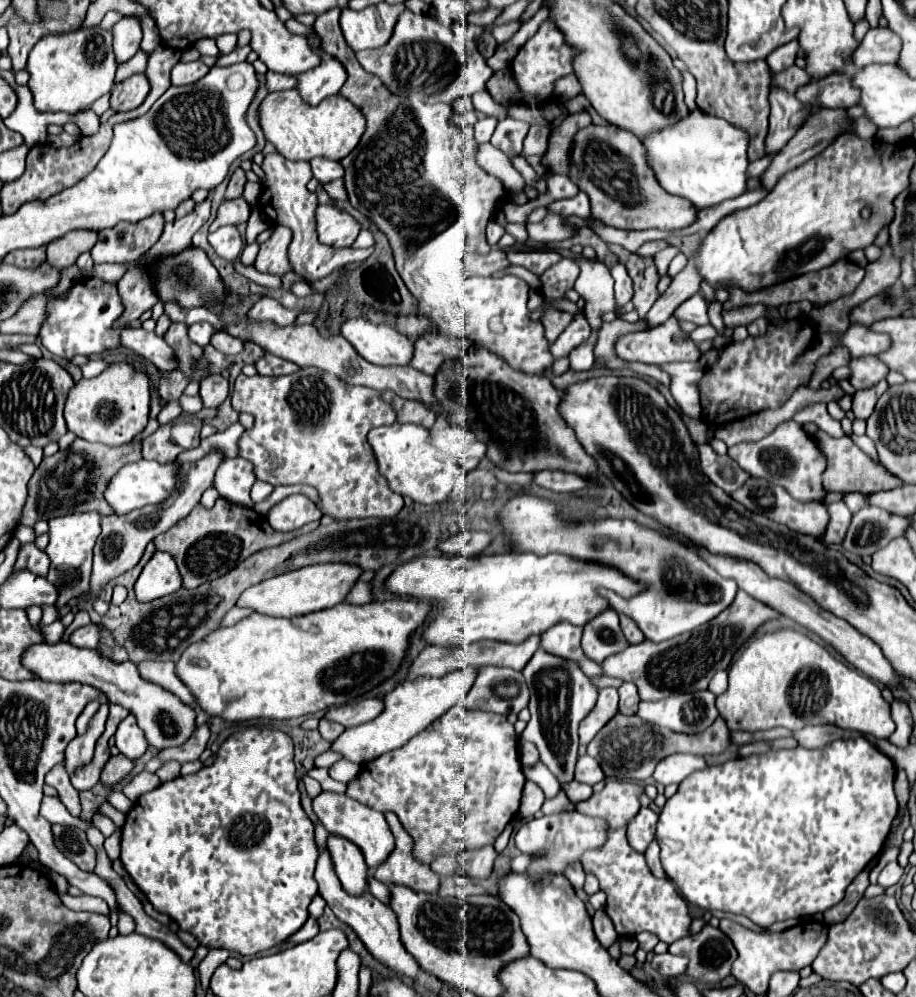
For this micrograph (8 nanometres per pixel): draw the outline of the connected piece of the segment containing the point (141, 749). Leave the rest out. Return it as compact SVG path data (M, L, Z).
M131 714L119 724L115 740L117 740L115 746L119 748L119 752L125 754L129 760L137 760L139 756L143 756L149 746L143 736L143 730L137 726L135 716L131 716Z

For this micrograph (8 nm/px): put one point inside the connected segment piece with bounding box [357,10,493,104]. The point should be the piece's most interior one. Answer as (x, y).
(422, 56)

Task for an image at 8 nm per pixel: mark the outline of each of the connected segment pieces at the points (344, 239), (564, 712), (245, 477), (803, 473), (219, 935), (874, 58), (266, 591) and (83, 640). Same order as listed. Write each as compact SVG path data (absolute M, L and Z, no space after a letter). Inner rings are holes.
M335 206L317 208L317 234L321 244L347 248L355 240L359 228L361 226L347 212Z
M541 648L527 662L527 668L523 668L523 676L531 692L531 720L523 730L523 740L529 740L537 746L541 762L555 774L559 784L565 786L573 782L579 748L579 722L593 710L597 702L597 688L579 670L577 664L571 664L559 656L551 656Z
M233 458L233 460L225 460L217 474L215 474L215 488L217 492L235 502L235 504L247 504L249 508L253 506L251 498L249 498L249 490L255 482L255 474L253 474L253 464L245 458Z
M793 420L779 424L771 434L757 442L741 442L731 446L729 456L751 476L765 478L787 488L787 492L797 500L821 500L823 496L821 474L825 470L825 456L819 452L813 438Z
M247 728L247 730L235 732L221 744L213 766L205 766L203 770L191 776L179 776L175 780L163 782L161 786L143 794L135 802L131 812L127 812L127 822L123 826L121 862L125 870L129 872L129 876L133 878L133 882L139 886L139 890L153 904L153 908L171 916L179 924L181 930L187 930L193 936L197 936L201 946L213 946L213 948L221 946L243 956L259 954L263 950L269 950L271 946L279 946L305 924L307 906L311 898L317 894L317 882L313 878L313 872L315 872L319 848L313 836L313 822L307 818L307 814L301 808L297 784L299 780L297 780L295 764L293 764L293 744L287 734L283 734L281 730L267 730L267 728Z
M881 26L869 28L863 42L853 54L853 64L857 68L869 64L893 64L895 56L899 56L899 38Z
M315 564L307 568L299 568L269 580L263 580L251 588L247 588L239 600L235 602L237 608L251 608L259 614L277 616L277 618L295 618L309 612L331 608L343 602L345 594L351 590L355 580L359 578L359 568L351 568L347 564Z
M95 624L77 628L71 636L69 636L69 644L77 646L77 648L97 648L99 646L99 630Z

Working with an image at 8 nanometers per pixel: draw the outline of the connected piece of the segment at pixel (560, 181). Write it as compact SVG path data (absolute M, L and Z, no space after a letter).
M552 175L547 179L547 192L541 194L539 198L547 206L549 202L555 202L559 198L573 198L577 192L579 192L577 185L568 176Z

